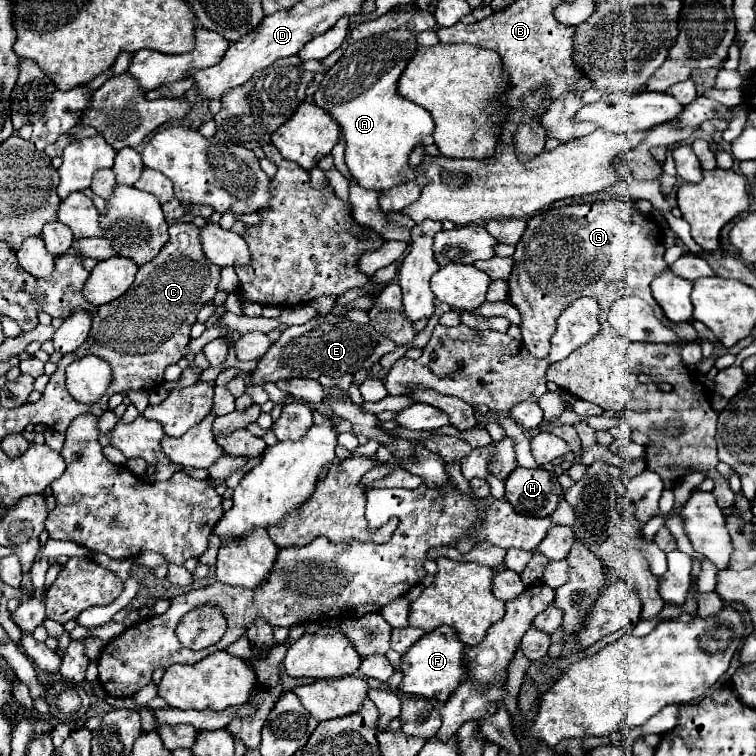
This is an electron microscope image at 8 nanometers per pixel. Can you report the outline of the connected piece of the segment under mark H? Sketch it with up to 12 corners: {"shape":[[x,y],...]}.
{"shape":[[518,466],[506,500],[520,514],[550,516],[564,488],[550,470]]}

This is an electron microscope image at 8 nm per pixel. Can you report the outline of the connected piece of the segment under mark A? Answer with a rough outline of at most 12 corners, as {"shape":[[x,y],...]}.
{"shape":[[408,30],[358,40],[314,102],[342,126],[358,186],[414,180],[434,130],[396,92],[418,48]]}

